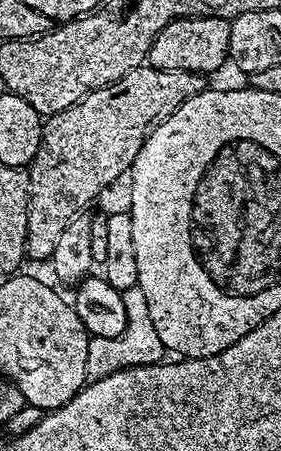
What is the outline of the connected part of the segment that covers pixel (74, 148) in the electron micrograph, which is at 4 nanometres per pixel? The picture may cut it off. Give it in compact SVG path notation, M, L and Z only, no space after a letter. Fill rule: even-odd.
M147 63L122 75L98 91L90 91L66 111L44 121L44 134L28 174L26 215L27 256L47 262L54 255L58 238L74 215L85 212L103 189L127 174L138 159L138 151L162 122L170 119L188 97L209 88L205 74L181 69L156 69Z

